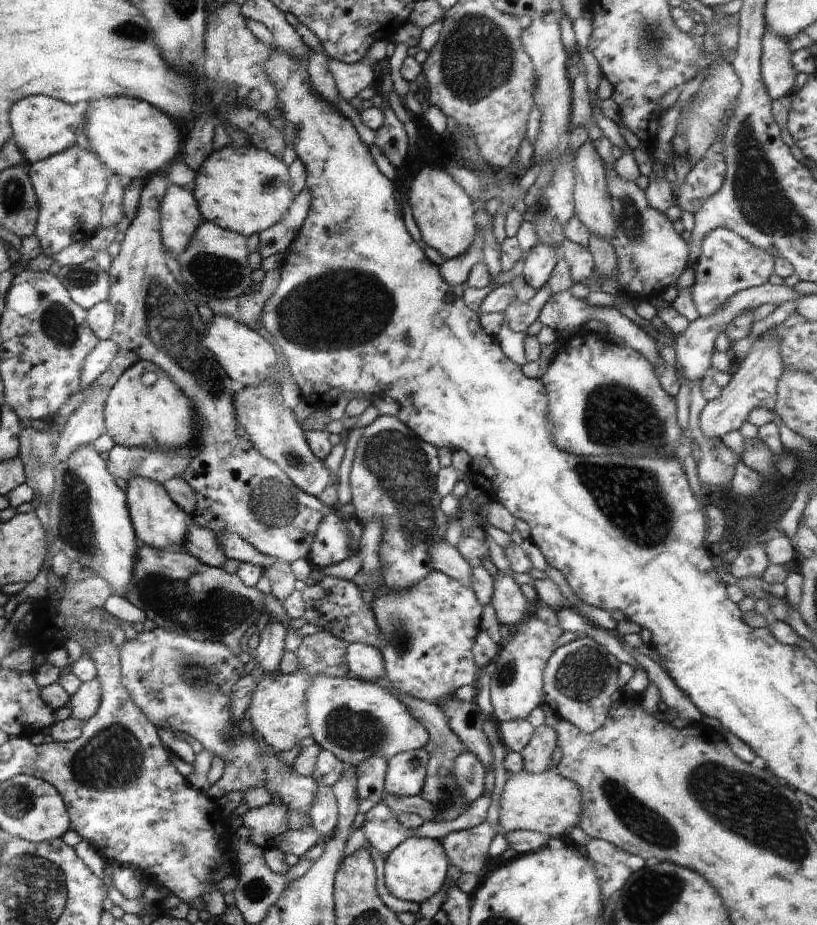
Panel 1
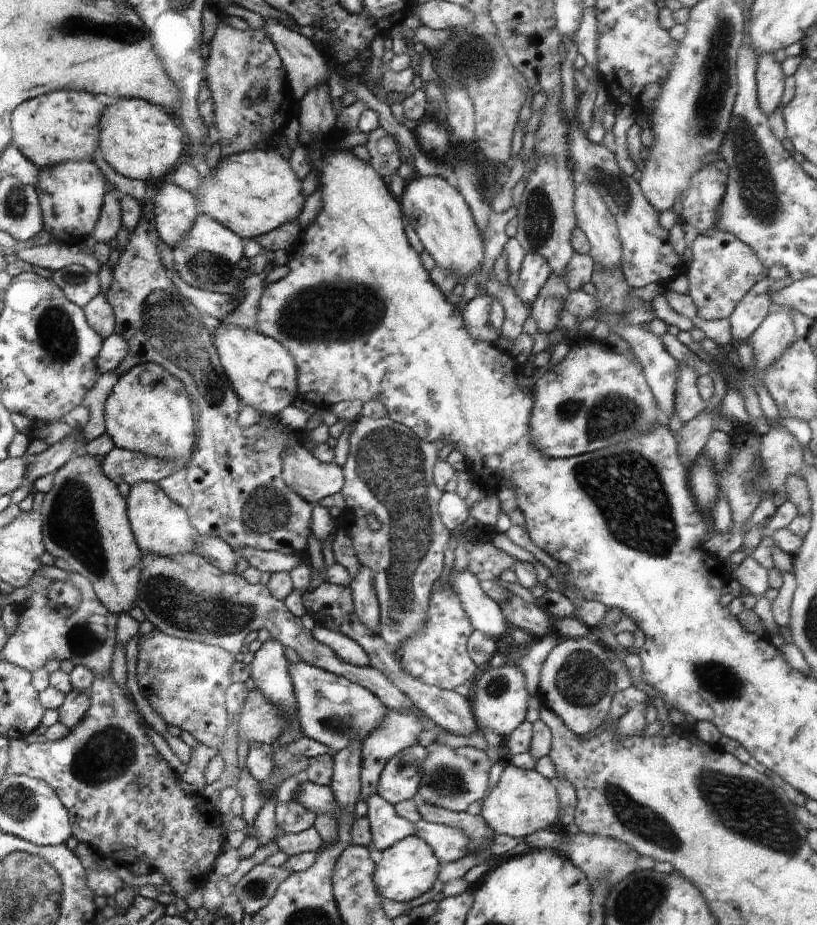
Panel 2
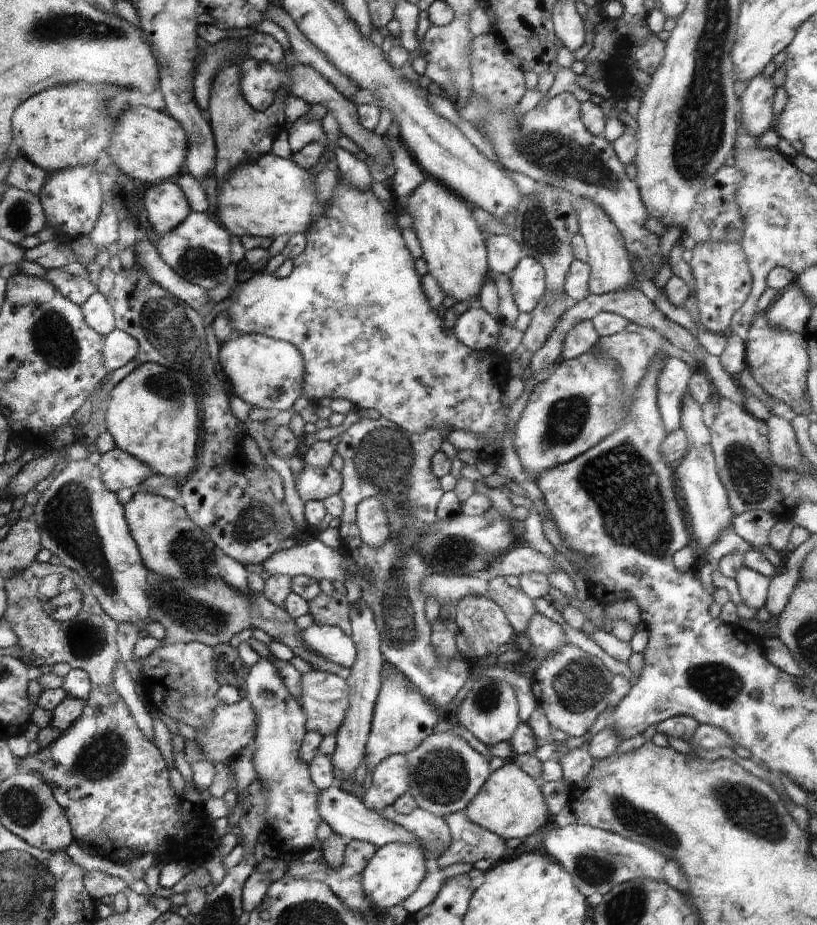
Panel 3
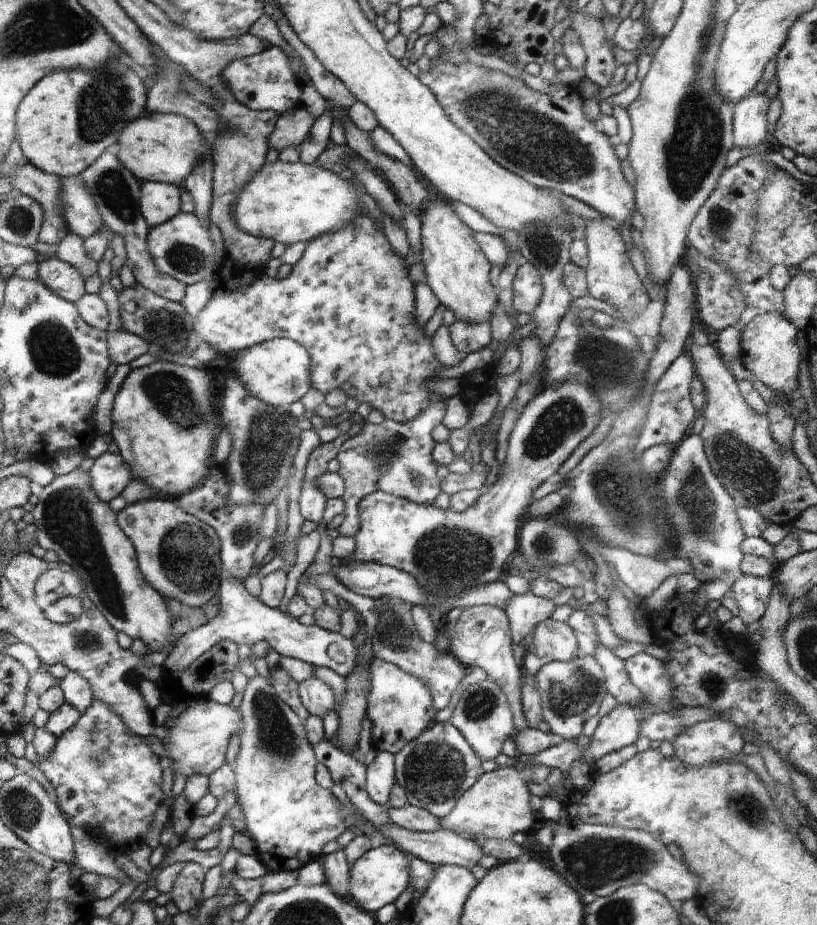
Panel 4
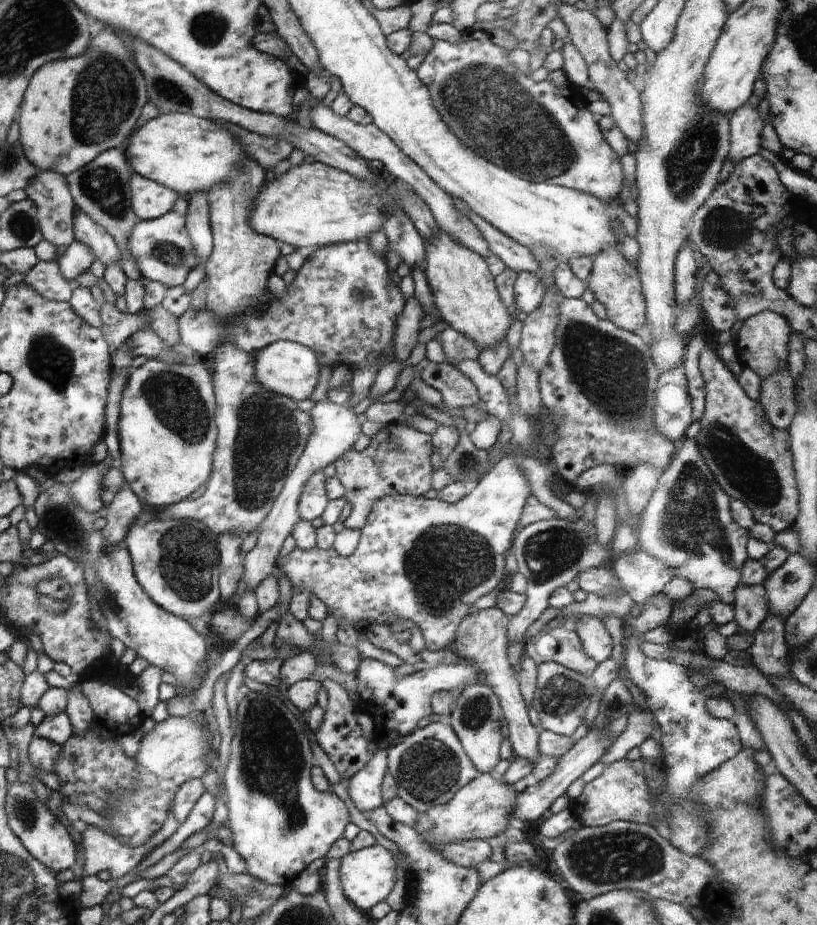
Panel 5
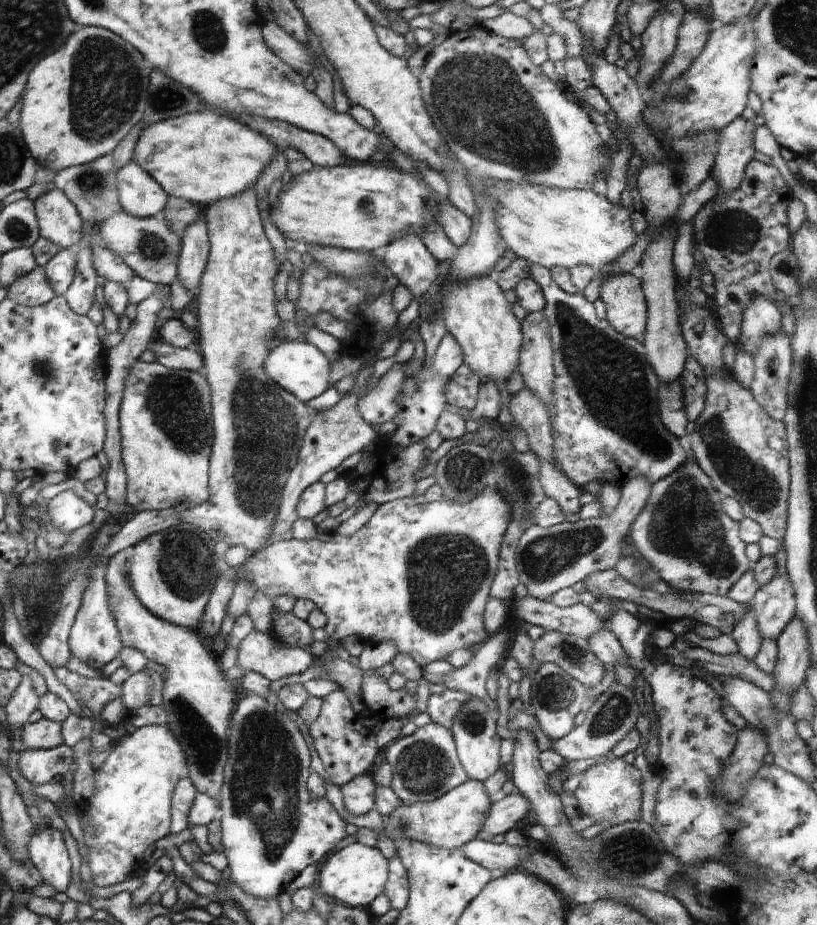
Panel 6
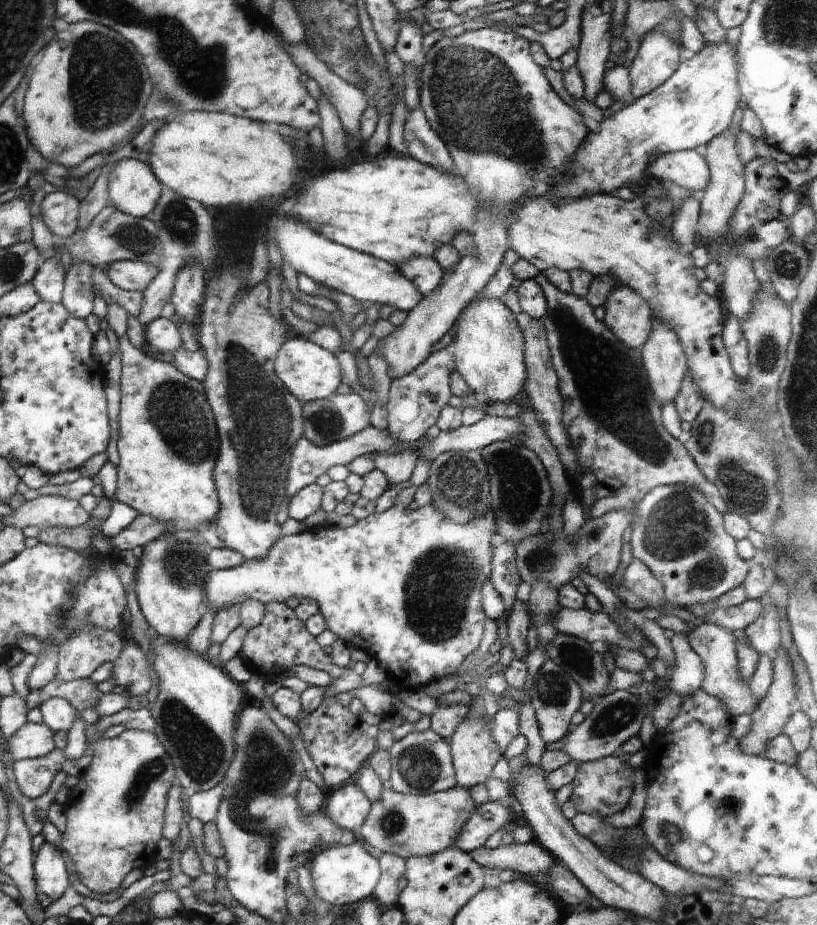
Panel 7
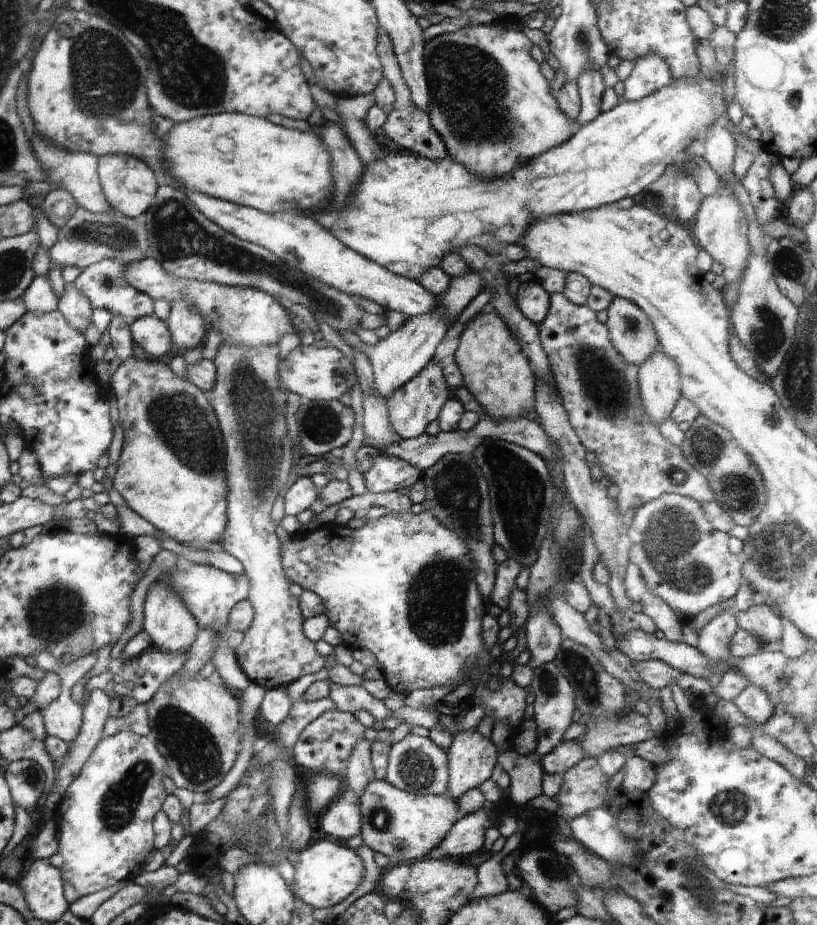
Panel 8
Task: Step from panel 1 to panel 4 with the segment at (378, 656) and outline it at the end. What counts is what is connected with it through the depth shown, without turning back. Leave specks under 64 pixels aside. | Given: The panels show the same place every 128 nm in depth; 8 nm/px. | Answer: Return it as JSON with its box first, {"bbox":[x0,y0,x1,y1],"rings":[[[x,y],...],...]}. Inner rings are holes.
{"bbox":[162,573,357,677],"rings":[[[228,573],[225,574],[224,578],[221,578],[216,596],[218,602],[220,602],[218,616],[212,618],[208,624],[203,624],[201,627],[182,634],[176,640],[170,654],[168,654],[168,658],[162,664],[164,677],[168,676],[169,671],[174,673],[182,671],[220,640],[232,640],[243,650],[255,642],[264,640],[281,657],[294,657],[314,666],[330,668],[330,670],[343,677],[350,674],[357,656],[352,639],[346,638],[337,632],[324,630],[315,624],[306,626],[289,613],[286,614],[279,608],[275,609],[266,606],[266,604],[260,602],[258,597],[254,598],[246,590],[244,581],[244,579],[234,578]]]}

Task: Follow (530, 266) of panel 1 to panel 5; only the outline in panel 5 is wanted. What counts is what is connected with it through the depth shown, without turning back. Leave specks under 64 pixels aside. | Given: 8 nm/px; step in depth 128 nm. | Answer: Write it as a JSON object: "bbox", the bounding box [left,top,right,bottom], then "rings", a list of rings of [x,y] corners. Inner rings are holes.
{"bbox":[514,272,546,314],"rings":[[[519,272],[514,283],[516,308],[526,314],[534,312],[542,304],[546,289],[543,282],[532,272]]]}

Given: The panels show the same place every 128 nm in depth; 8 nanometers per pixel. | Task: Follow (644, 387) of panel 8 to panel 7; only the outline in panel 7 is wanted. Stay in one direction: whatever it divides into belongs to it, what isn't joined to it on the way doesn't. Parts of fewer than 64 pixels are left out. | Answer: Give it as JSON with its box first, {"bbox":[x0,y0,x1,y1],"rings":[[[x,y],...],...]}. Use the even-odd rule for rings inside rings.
{"bbox":[640,318,688,406],"rings":[[[654,318],[649,342],[640,352],[643,359],[643,368],[655,402],[660,406],[668,405],[675,400],[684,378],[688,375],[686,356],[683,354],[682,346],[679,346],[675,333],[667,325]]]}

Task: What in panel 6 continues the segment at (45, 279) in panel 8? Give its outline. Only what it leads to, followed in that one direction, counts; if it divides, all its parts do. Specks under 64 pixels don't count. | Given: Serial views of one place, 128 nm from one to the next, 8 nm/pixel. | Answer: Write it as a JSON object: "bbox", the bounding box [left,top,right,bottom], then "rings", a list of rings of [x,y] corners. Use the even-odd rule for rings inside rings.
{"bbox":[44,248,76,295],"rings":[[[73,248],[60,250],[56,256],[53,256],[44,266],[46,278],[50,280],[50,286],[54,288],[56,295],[63,295],[70,284],[74,274],[76,274],[76,252]]]}

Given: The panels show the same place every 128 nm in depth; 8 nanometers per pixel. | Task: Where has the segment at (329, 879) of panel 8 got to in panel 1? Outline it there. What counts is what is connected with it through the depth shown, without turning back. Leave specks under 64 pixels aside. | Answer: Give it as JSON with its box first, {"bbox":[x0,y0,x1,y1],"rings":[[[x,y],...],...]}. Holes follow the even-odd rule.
{"bbox":[385,837,450,903],"rings":[[[408,837],[386,857],[385,885],[388,892],[397,899],[421,903],[434,896],[444,886],[449,866],[450,860],[439,841],[432,838]]]}

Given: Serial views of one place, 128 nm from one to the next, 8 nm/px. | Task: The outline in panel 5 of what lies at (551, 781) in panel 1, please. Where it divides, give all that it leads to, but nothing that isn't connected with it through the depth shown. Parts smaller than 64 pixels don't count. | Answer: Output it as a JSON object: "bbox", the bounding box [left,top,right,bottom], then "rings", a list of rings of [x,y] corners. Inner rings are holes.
{"bbox":[414,773,518,844],"rings":[[[481,773],[478,778],[458,790],[450,802],[418,813],[414,829],[421,836],[446,844],[462,840],[486,840],[514,825],[511,821],[516,796],[518,792],[512,785],[505,784],[492,773]]]}

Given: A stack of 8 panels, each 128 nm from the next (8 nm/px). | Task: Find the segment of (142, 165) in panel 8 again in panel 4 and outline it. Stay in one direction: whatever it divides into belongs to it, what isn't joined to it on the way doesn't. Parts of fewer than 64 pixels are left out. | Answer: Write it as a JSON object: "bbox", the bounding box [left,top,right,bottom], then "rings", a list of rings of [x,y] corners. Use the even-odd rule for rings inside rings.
{"bbox":[140,181,182,227],"rings":[[[154,181],[140,184],[140,212],[150,227],[160,226],[180,212],[182,187]]]}

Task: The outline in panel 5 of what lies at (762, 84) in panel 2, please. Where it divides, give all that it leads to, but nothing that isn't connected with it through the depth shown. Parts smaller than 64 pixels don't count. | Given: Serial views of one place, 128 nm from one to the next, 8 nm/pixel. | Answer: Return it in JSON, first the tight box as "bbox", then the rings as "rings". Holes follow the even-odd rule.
{"bbox":[727,102,764,164],"rings":[[[748,102],[731,114],[729,120],[730,152],[727,158],[736,164],[762,149],[760,144],[764,120],[758,112],[758,107],[751,107]]]}

